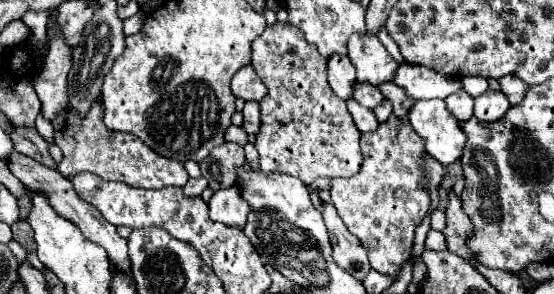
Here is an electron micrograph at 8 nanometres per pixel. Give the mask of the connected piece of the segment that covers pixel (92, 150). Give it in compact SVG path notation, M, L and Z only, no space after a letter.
M96 99L84 119L70 107L64 107L52 121L54 145L58 145L64 153L64 159L58 165L58 171L64 177L76 171L92 171L106 181L122 181L122 183L130 183L132 187L144 187L144 189L162 189L168 185L182 187L188 181L188 173L184 171L180 161L150 151L150 147L142 143L142 139L138 139L136 135L108 129L102 121L102 115L104 115L104 107L100 99Z

